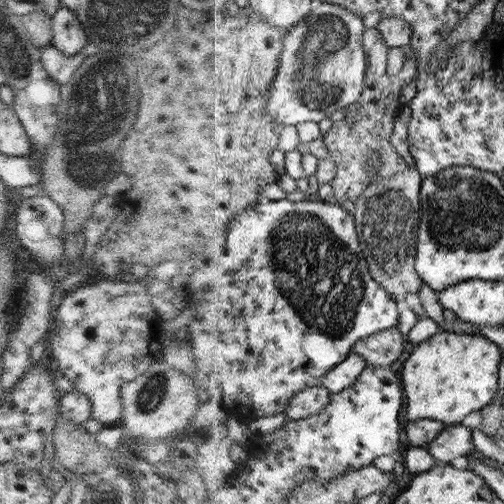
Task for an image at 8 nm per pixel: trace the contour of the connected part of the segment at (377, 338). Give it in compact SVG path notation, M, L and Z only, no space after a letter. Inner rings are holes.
M398 327L389 329L358 342L355 352L360 353L369 365L388 366L404 354L404 348L409 344L408 337Z

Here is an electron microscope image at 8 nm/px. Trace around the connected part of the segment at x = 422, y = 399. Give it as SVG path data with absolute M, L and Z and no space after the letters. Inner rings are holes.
M441 332L414 348L402 371L405 393L408 398L407 416L412 421L422 419L441 420L448 425L462 422L470 412L488 406L500 387L502 351L482 335Z

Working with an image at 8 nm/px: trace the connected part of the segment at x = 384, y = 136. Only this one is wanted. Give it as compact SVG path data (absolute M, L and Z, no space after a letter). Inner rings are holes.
M377 26L366 31L365 48L368 53L368 87L362 93L361 99L347 108L347 115L341 121L333 123L324 137L329 156L338 166L337 176L331 183L340 205L347 200L356 204L356 201L364 195L373 182L382 176L394 176L399 172L406 172L416 161L412 154L405 157L398 152L397 148L394 148L392 134L394 134L396 112L402 104L400 103L402 88L410 84L412 79L409 74L419 72L419 66L404 66L402 78L390 75L388 72L389 52L392 46L384 40ZM377 150L381 150L381 167L378 174L369 171L371 156Z

